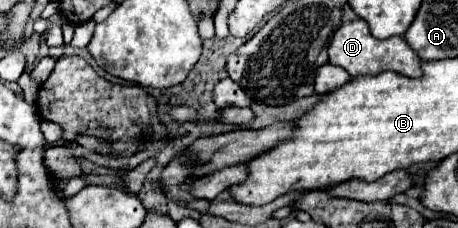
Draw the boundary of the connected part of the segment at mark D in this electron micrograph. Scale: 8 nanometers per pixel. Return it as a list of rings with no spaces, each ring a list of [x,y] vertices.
[[[356,19],[356,21],[350,21],[350,23],[342,23],[330,43],[328,43],[328,55],[330,55],[330,63],[332,65],[338,65],[342,69],[346,69],[352,77],[358,77],[358,75],[378,75],[378,73],[384,73],[384,71],[394,71],[394,73],[400,73],[404,77],[418,77],[422,75],[422,69],[420,69],[420,57],[406,45],[404,37],[390,37],[390,39],[374,39],[366,21],[362,19]]]

